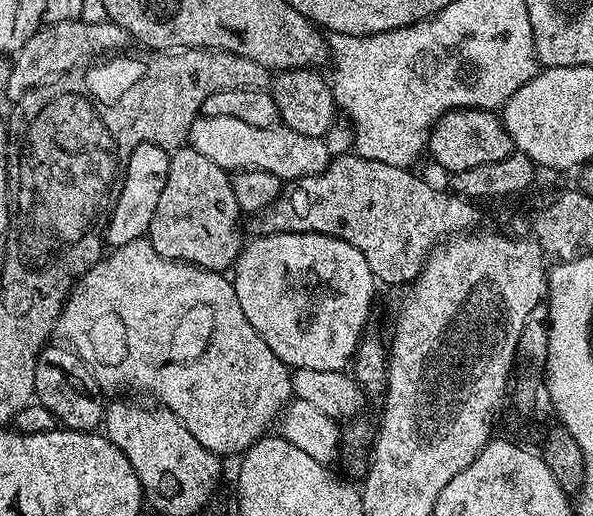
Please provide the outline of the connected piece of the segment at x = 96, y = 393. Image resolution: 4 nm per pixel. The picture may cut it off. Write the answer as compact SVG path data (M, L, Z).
M48 344L35 359L35 396L38 404L45 406L64 429L98 430L105 421L105 393L100 378L93 372L92 366L86 365L70 348L55 344Z

